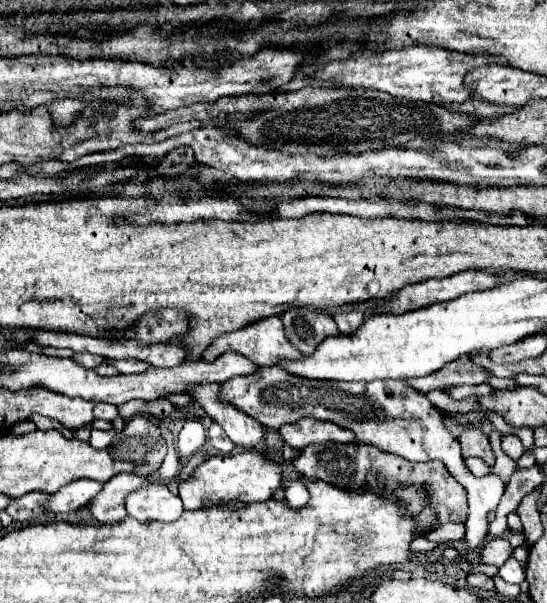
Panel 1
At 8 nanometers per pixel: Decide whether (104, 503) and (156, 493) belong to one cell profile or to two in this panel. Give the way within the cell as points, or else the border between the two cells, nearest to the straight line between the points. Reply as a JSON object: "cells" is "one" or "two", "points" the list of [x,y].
{"cells":"two","points":[[128,516],[125,506],[125,500],[127,496],[131,494],[131,492],[136,492],[137,490],[150,486],[156,479]]}

